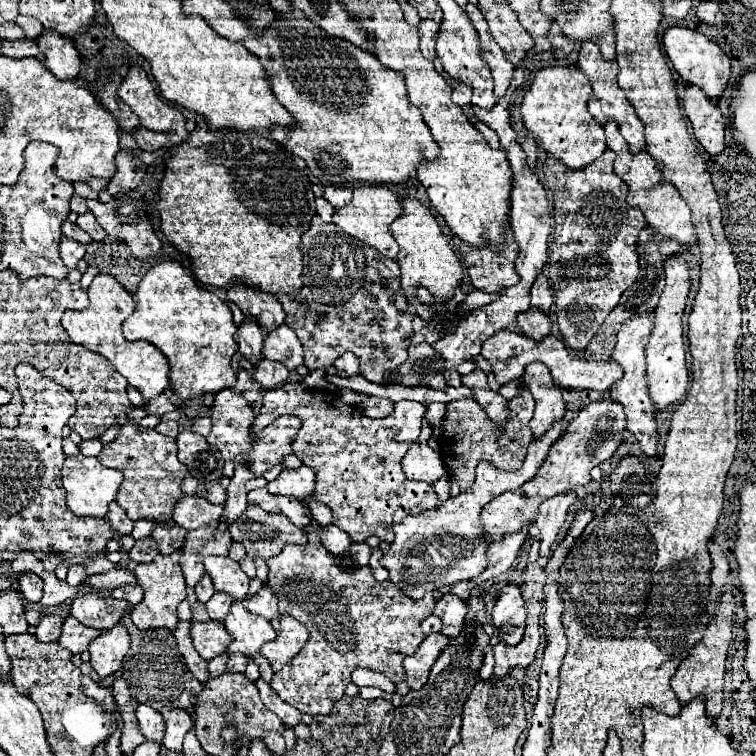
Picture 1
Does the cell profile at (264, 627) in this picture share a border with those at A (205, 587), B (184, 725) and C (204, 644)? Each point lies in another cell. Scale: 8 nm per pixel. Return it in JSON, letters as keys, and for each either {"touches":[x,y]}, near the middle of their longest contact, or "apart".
{"A":"apart","B":"apart","C":{"touches":[230,635]}}

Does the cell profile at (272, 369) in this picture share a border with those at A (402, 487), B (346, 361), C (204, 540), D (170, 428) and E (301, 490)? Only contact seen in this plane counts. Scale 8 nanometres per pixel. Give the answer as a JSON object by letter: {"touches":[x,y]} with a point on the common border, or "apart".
{"A":{"touches":[274,388]},"B":"apart","C":"apart","D":"apart","E":"apart"}

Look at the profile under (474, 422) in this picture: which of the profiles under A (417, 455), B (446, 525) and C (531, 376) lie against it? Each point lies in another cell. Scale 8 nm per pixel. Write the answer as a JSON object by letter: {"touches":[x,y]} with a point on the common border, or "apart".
{"A":{"touches":[444,463]},"B":{"touches":[497,466]},"C":{"touches":[533,409]}}

